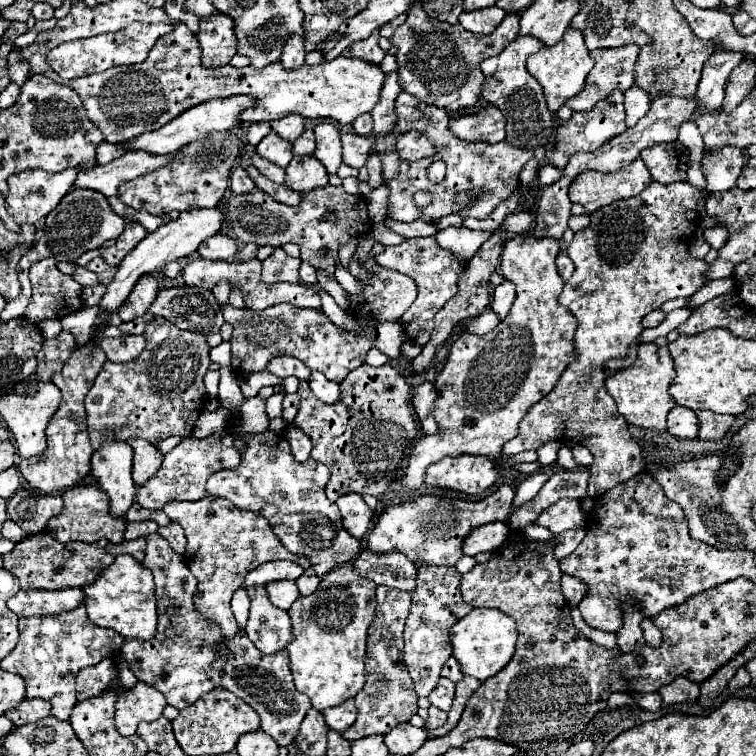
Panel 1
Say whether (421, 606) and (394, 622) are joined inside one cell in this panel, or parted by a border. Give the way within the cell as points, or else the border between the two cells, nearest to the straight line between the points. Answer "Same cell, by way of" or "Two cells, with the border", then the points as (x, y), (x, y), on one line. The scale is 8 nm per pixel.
Two cells, with the border (411, 593), (411, 608), (406, 618), (403, 633), (405, 642), (403, 657), (410, 678), (413, 680), (414, 690), (419, 697)

